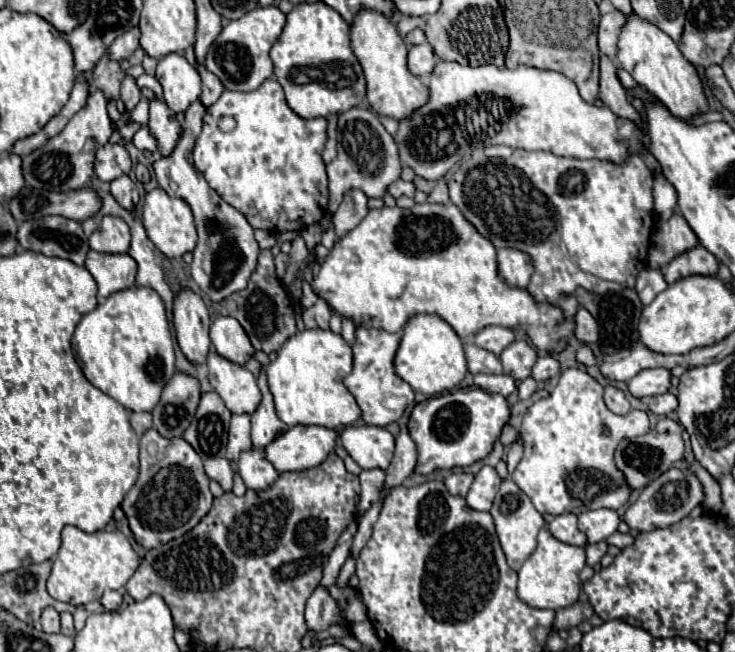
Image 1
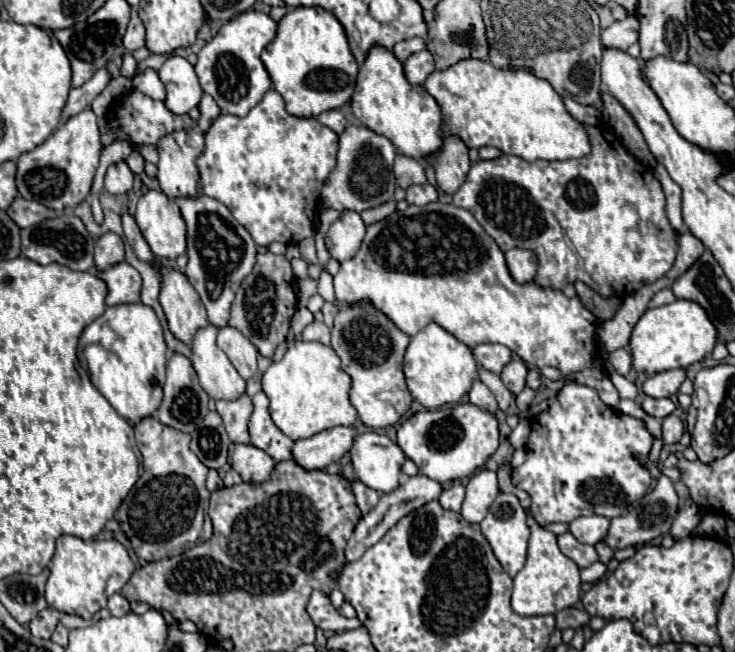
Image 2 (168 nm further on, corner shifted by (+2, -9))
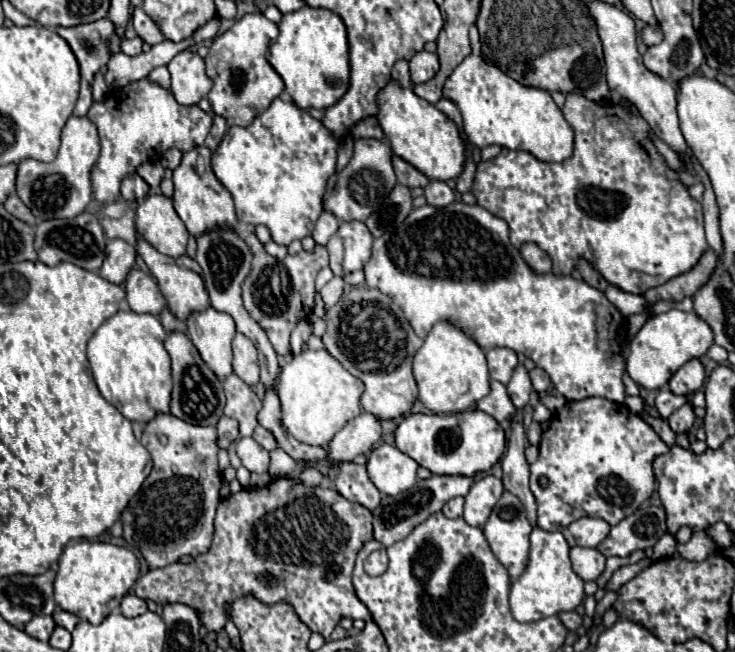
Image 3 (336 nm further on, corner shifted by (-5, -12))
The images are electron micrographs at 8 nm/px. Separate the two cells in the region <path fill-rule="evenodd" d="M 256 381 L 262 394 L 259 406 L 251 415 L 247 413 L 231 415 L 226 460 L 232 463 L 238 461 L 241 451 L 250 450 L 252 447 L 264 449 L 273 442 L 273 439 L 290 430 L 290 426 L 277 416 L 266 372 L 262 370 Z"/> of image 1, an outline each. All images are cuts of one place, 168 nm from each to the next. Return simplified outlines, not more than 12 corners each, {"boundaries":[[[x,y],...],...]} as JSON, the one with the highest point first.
{"boundaries":[[[266,372],[256,381],[262,398],[250,415],[253,447],[264,449],[290,430],[277,416]],[[232,413],[226,460],[250,450],[250,415]]]}

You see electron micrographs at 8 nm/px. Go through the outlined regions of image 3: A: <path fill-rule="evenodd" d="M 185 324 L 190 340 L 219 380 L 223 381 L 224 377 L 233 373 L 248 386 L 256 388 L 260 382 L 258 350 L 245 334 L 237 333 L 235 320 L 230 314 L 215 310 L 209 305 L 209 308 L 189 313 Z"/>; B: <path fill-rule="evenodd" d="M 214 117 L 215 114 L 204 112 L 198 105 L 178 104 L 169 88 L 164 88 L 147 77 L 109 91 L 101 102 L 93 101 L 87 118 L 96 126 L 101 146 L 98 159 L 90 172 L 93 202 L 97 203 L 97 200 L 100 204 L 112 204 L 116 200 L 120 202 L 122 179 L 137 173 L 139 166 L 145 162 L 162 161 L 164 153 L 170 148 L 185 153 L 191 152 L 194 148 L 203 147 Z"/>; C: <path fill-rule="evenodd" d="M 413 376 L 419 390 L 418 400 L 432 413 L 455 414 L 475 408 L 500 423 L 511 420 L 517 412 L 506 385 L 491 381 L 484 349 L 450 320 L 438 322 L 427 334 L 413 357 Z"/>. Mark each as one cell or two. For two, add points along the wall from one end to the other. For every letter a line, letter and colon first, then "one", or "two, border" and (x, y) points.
A: two, border (236, 332), (230, 345), (233, 372)
B: one
C: two, border (491, 381), (489, 391), (474, 407)

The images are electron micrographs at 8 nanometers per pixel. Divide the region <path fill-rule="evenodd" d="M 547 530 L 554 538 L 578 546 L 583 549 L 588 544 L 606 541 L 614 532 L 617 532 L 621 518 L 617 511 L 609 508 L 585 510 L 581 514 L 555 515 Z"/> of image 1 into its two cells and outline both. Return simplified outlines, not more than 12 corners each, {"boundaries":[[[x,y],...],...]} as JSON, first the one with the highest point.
{"boundaries":[[[609,508],[578,514],[588,544],[606,541],[621,518]],[[555,515],[547,530],[554,538],[588,546],[587,536],[578,528],[578,515]]]}

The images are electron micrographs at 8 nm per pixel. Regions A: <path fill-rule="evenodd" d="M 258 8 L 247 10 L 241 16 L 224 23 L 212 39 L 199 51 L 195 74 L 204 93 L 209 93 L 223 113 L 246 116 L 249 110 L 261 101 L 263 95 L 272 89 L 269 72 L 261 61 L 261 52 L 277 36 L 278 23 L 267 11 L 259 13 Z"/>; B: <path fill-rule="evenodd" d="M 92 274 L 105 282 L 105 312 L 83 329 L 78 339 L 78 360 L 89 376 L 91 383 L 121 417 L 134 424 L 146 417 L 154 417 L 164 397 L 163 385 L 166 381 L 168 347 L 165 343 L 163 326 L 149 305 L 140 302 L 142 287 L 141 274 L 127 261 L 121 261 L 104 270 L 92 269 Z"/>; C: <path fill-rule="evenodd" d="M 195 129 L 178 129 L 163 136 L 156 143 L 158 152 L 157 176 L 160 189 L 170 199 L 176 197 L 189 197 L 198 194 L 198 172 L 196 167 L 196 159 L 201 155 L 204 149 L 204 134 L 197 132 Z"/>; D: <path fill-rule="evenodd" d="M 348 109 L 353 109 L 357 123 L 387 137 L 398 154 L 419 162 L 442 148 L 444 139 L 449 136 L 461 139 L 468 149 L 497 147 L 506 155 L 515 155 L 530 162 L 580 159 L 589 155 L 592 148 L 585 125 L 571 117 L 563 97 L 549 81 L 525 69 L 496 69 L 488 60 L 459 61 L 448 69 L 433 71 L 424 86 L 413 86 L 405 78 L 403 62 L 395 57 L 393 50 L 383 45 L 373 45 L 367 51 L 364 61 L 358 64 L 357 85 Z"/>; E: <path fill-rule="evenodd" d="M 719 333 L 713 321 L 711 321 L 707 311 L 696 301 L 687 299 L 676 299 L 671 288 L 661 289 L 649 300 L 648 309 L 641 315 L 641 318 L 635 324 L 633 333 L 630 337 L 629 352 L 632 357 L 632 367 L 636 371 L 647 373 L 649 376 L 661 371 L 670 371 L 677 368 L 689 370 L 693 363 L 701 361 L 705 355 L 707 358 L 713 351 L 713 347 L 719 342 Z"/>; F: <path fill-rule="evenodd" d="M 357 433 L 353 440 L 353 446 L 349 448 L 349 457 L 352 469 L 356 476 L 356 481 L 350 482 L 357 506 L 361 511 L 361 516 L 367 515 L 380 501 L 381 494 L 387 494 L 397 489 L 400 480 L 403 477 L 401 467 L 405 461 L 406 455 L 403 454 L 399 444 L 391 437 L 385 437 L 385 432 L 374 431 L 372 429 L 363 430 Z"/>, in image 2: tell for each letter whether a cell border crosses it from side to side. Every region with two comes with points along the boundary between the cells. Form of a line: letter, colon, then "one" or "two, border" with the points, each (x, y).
A: one
B: two, border (139, 302), (122, 302), (106, 307)
C: one
D: two, border (424, 86), (424, 90), (440, 109), (441, 137), (443, 139)
E: two, border (676, 299), (662, 304), (648, 308)
F: two, border (357, 480), (369, 487), (381, 493)

